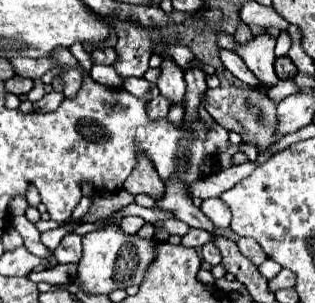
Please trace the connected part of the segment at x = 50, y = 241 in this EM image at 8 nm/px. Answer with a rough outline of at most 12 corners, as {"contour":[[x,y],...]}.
{"contour":[[76,225],[58,227],[42,233],[42,243],[50,251],[58,247],[66,233]]}

